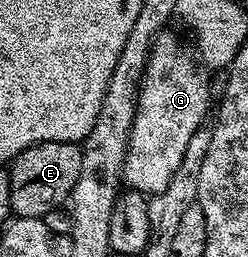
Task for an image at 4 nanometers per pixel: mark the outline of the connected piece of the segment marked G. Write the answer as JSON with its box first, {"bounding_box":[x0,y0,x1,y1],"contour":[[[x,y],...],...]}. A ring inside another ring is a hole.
{"bounding_box":[122,30,212,198],"contour":[[[162,30],[152,41],[152,51],[136,89],[136,113],[122,171],[123,183],[148,198],[168,189],[178,166],[182,166],[190,138],[194,138],[207,116],[209,119],[208,103],[212,100],[208,89],[209,73],[199,59],[180,60],[180,40],[168,31]]]}

